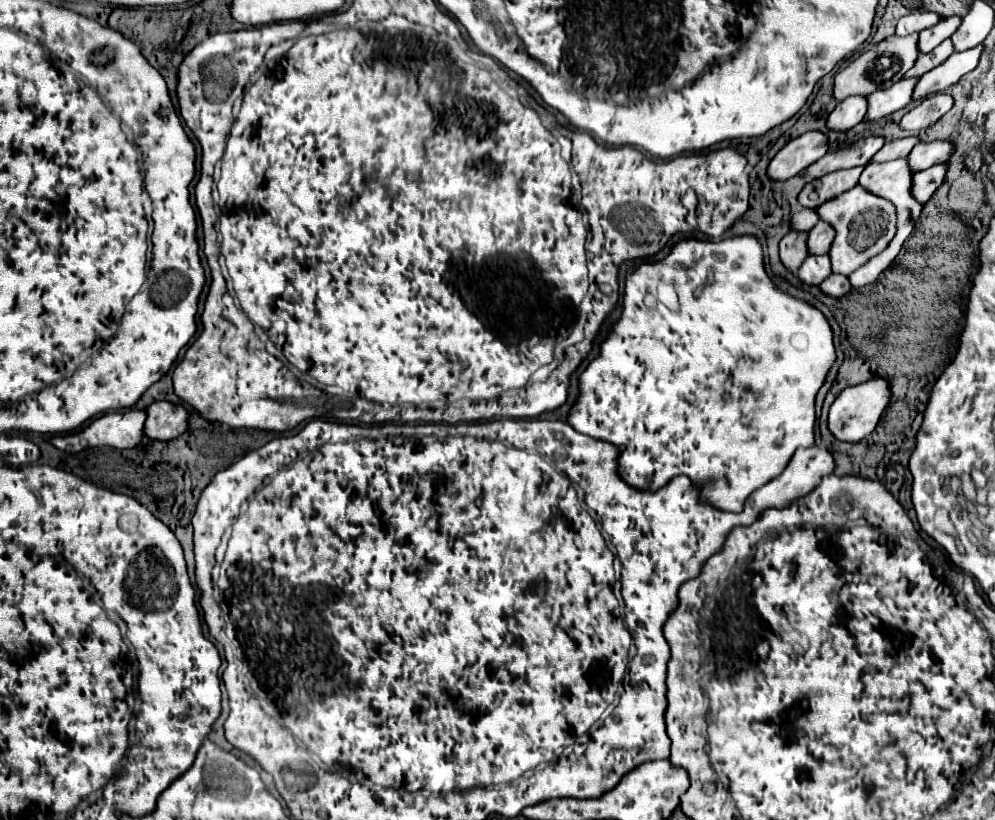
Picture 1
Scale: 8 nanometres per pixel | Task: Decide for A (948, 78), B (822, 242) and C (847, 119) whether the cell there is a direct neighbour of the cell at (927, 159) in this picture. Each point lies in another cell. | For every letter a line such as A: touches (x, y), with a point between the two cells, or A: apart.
A: apart
B: apart
C: apart

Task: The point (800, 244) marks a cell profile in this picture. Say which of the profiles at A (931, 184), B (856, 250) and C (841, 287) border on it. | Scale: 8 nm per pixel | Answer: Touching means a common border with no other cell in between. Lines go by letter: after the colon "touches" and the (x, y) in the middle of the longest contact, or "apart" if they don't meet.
A: apart
B: apart
C: apart

